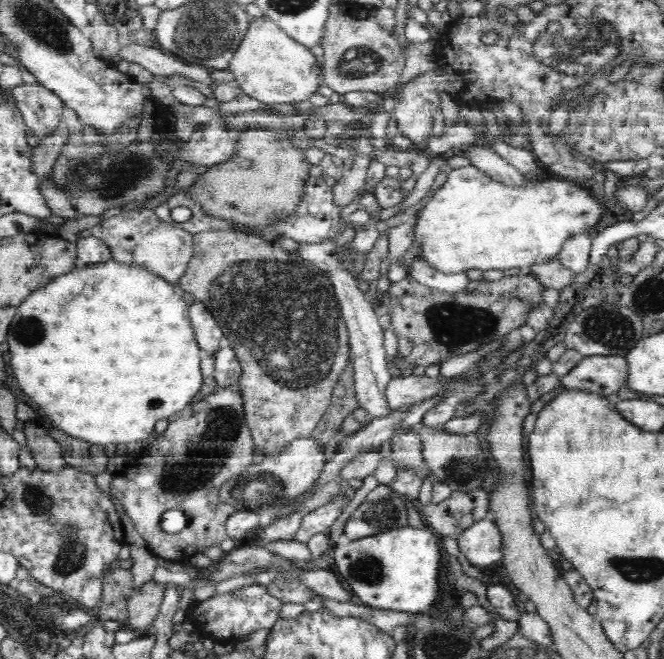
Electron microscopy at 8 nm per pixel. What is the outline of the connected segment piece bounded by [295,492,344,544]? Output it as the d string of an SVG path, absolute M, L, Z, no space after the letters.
M344 493L337 499L332 499L327 505L318 507L314 511L306 514L302 518L301 528L295 536L295 540L302 543L308 543L316 534L330 532L333 523L340 515L344 506Z

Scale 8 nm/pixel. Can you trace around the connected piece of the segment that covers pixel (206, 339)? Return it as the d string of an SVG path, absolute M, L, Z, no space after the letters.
M195 301L189 306L189 317L201 350L206 354L215 355L223 337L215 317L200 301Z

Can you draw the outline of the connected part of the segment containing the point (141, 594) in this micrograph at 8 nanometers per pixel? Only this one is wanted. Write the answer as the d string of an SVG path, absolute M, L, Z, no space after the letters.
M152 580L132 592L127 601L129 616L126 618L125 628L130 630L144 630L148 626L152 628L156 616L160 613L167 588L167 584L156 583Z

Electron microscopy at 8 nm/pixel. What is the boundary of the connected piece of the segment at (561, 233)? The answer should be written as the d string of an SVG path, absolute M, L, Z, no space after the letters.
M472 165L451 169L446 183L432 194L432 198L425 198L426 202L417 214L413 238L418 248L417 256L438 272L448 274L491 268L502 271L508 268L525 270L532 265L556 259L564 243L578 234L590 232L598 225L604 212L604 204L600 200L592 198L576 184L560 179L540 178L532 182L525 181L524 185L512 186L494 181Z

